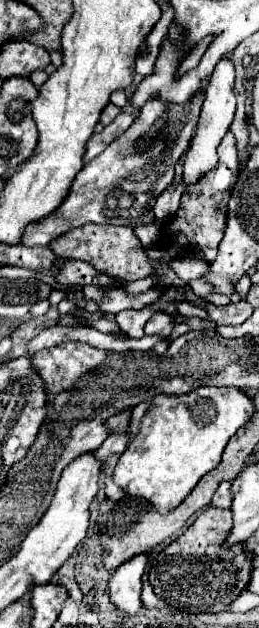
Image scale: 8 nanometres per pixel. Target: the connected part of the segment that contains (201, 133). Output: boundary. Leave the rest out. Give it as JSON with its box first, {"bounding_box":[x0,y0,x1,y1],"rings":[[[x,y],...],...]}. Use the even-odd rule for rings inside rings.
{"bounding_box":[182,58,236,188],"rings":[[[222,58],[218,62],[218,66],[214,68],[210,82],[206,84],[206,100],[204,100],[204,106],[202,106],[202,114],[200,114],[192,144],[190,144],[190,148],[184,156],[184,164],[182,164],[184,188],[190,188],[192,184],[196,184],[206,172],[210,172],[218,164],[216,148],[218,148],[220,140],[224,138],[224,134],[228,132],[232,118],[234,118],[234,110],[236,110],[236,98],[234,98],[232,88],[234,88],[234,64],[232,64],[232,60]]]}

